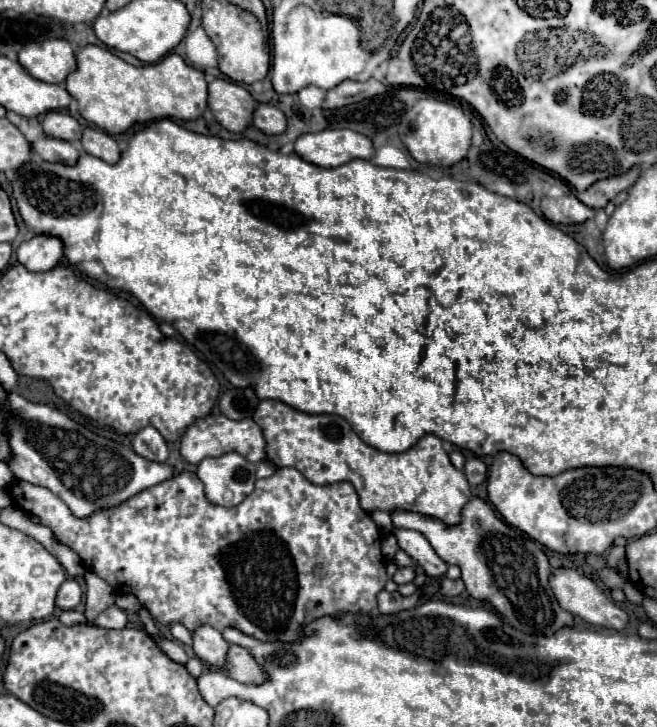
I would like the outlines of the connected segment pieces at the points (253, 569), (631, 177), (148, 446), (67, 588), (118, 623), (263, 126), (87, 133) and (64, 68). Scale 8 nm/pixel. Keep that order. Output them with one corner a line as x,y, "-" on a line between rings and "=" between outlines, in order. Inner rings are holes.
292,467
276,469
274,475
258,479
254,493
236,507
210,505
204,497
202,483
190,471
182,471
144,489
122,505
102,509
88,519
74,517
56,495
26,481
16,479
8,493
14,507
38,515
54,531
58,541
76,551
84,567
110,583
114,591
134,593
154,621
162,625
182,623
190,633
202,625
218,631
236,627
264,643
298,643
304,639
304,623
312,623
322,615
370,613
388,581
380,553
382,533
370,513
360,507
356,489
350,483
314,485
-
234,545
256,545
256,555
236,555
228,561
236,553
-
226,567
234,567
234,591
=
634,167
634,169
630,169
630,171
624,173
624,175
616,175
616,177
608,177
608,179
596,181
596,183
590,185
586,191
576,193
576,197
578,197
584,205
588,205
590,209
602,209
602,207
606,207
606,203
612,201
620,191
632,187
634,181
638,179
638,173
640,173
640,169
=
144,427
142,431
138,431
132,439
132,449
136,455
140,455
148,461
166,463
166,459
168,459
166,441
154,427
=
66,579
56,595
56,605
60,609
74,609
82,599
82,589
74,579
=
110,605
102,613
102,617
98,617
98,621
94,621
94,625
104,627
104,629
124,629
126,623
128,623
128,615
118,605
=
258,105
254,111
254,127
266,135
280,135
286,131
286,115
274,105
=
90,127
84,129
84,137
80,143
82,143
82,149
86,153
90,153
90,155
94,155
94,157
98,157
110,165
120,161
122,153
118,149
118,143
100,129
90,129
=
48,39
42,43
28,43
18,53
18,63
44,83
64,83
76,71
76,53
66,39

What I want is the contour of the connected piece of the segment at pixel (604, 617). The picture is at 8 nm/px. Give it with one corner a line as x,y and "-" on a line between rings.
558,567
552,571
550,575
550,587
556,595
556,599
560,601
562,609
566,609
568,613
572,613
574,617
584,619
586,623
598,625
598,627
608,627
608,629
624,629
628,623
628,615
608,599
608,595
586,575
580,575
576,569
572,567

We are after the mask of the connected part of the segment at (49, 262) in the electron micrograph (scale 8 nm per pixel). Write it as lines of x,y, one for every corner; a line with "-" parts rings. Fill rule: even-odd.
32,235
28,241
24,241
18,251
18,261
30,269
30,271
48,271
64,257
64,245
54,235

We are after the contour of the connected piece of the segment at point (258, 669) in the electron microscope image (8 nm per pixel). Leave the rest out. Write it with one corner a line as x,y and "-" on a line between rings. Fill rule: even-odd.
230,645
226,671
232,679
246,685
250,683
262,685
268,681
268,673
264,671
264,667
252,657
252,653
246,647
240,647
240,645

